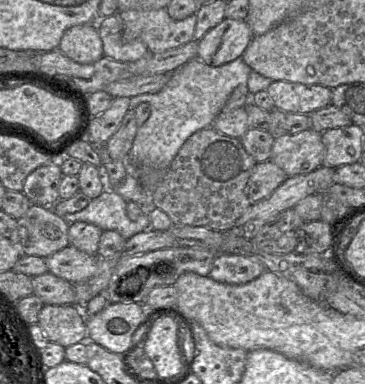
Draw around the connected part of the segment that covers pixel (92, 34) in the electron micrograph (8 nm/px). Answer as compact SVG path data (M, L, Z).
M97 23L68 28L64 32L57 49L80 64L91 64L98 61L104 56L104 53Z

